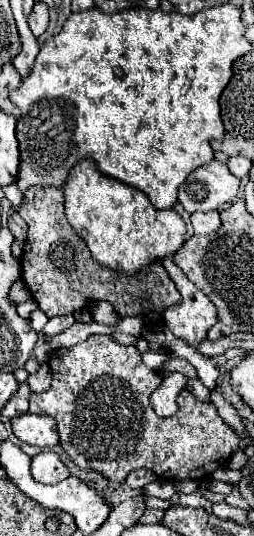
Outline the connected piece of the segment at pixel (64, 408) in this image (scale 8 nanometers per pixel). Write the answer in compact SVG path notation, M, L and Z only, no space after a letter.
M89 336L73 348L53 350L49 354L49 368L53 374L51 386L41 394L33 392L29 396L29 412L53 416L57 422L59 444L71 462L79 468L99 472L109 482L111 490L117 490L119 484L125 482L125 476L137 468L147 468L155 476L173 482L207 480L217 468L223 468L235 452L233 446L237 446L237 434L221 422L213 404L199 402L189 390L179 392L177 414L169 418L155 414L149 396L161 386L161 376L141 362L141 352L135 346L121 346L109 336Z

